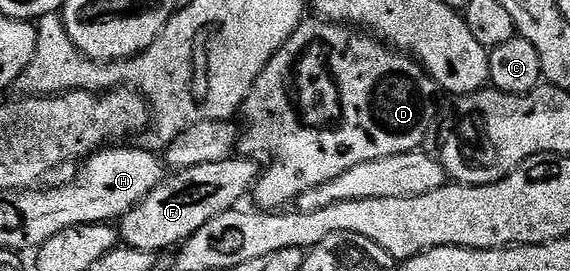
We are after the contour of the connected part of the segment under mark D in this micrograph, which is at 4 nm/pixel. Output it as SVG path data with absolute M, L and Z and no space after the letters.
M328 20L309 21L302 21L301 27L290 36L287 44L283 44L283 48L279 48L279 52L275 52L275 56L271 56L267 68L253 82L251 92L245 98L245 104L239 111L240 117L245 117L245 126L243 124L243 133L240 135L239 141L240 153L245 156L269 154L270 160L273 161L269 167L266 165L262 169L255 187L258 202L256 205L262 211L284 211L290 204L296 203L297 198L303 196L303 192L311 192L311 188L319 188L319 184L327 184L329 180L343 176L357 164L367 164L367 160L383 160L383 156L399 156L403 152L422 149L426 145L425 137L428 134L430 137L439 117L439 105L437 106L439 87L416 58L404 52L398 52L386 43L348 24L338 24Z

